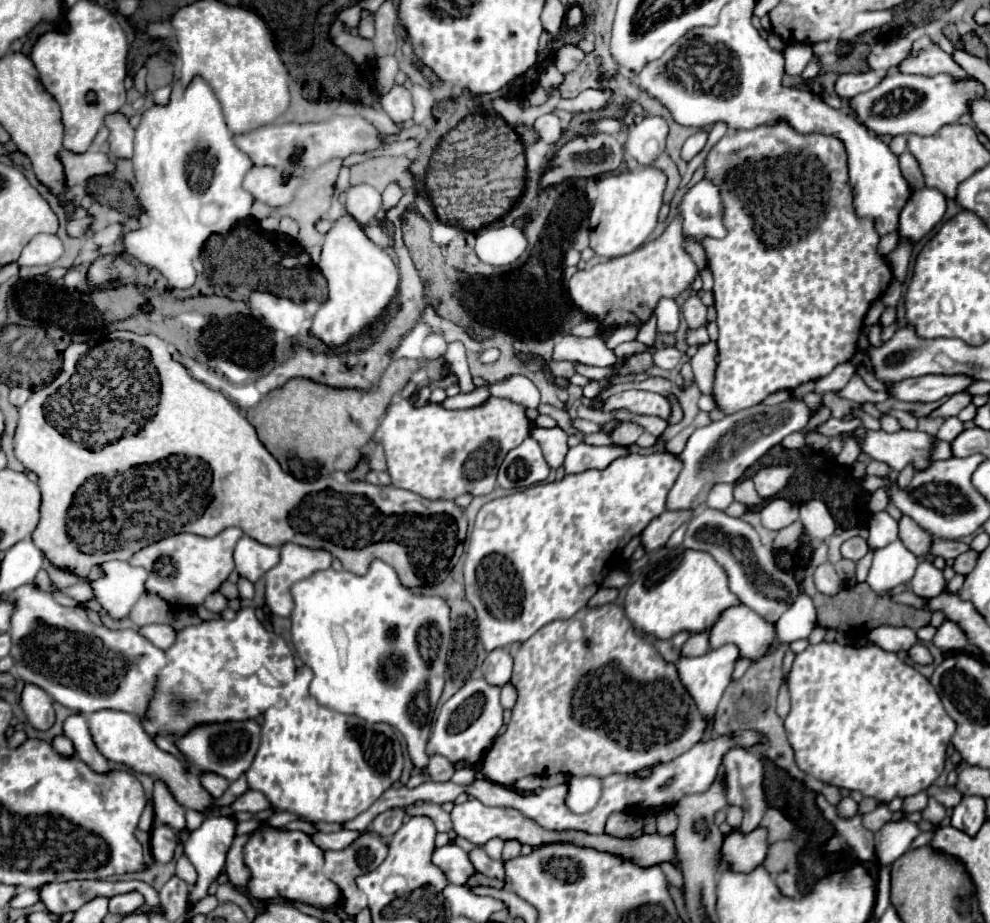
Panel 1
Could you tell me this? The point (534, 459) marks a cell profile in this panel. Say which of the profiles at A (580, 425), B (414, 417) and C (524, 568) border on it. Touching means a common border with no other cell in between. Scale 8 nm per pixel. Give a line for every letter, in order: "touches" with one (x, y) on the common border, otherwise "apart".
A: apart
B: touches (505, 457)
C: touches (529, 486)

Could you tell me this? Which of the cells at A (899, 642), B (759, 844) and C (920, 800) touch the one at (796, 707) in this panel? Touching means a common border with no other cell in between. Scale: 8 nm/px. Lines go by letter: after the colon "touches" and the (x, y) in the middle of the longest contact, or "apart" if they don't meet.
A: touches (884, 648)
B: apart
C: touches (915, 793)

